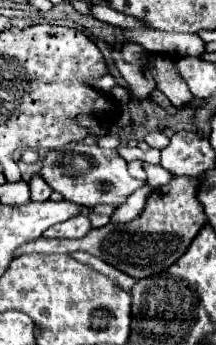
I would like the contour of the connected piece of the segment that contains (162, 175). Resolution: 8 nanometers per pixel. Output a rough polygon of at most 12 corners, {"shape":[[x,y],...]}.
{"shape":[[144,164],[148,184],[158,188],[170,182],[170,172],[162,166]]}

